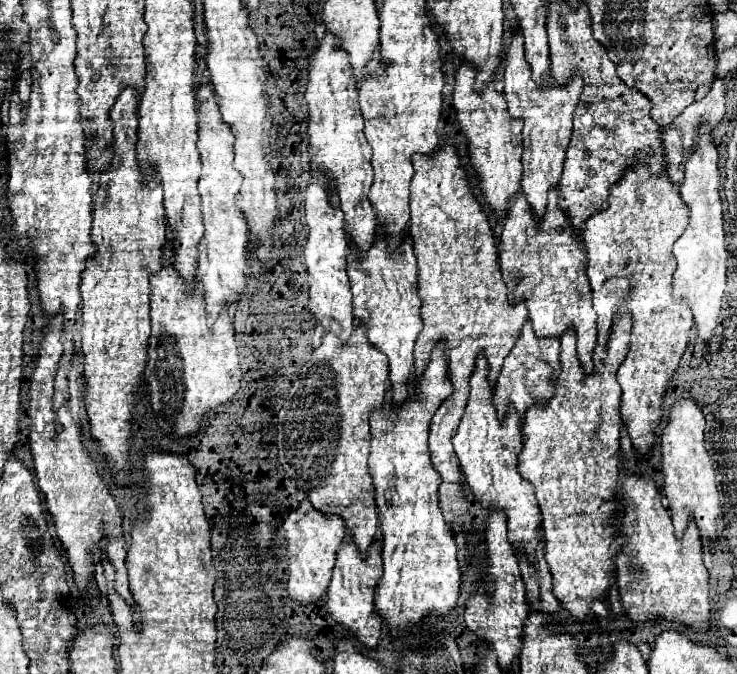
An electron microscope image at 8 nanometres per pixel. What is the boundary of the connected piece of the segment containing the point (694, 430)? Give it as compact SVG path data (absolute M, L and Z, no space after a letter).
M680 398L672 412L670 422L662 434L662 474L664 474L664 496L678 538L684 534L688 522L696 522L702 540L716 544L716 518L720 516L720 490L716 484L716 470L712 458L704 446L704 414L690 398Z

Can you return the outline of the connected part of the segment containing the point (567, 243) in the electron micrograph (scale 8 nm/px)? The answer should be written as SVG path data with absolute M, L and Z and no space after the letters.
M558 188L548 194L548 208L542 224L534 224L532 210L524 194L516 194L510 202L508 218L502 224L500 234L500 270L508 290L510 302L524 300L530 312L534 334L560 338L566 330L574 330L578 340L578 358L584 374L592 372L592 354L596 348L596 314L592 308L590 284L586 278L586 250L574 236L574 230L566 214L558 208Z

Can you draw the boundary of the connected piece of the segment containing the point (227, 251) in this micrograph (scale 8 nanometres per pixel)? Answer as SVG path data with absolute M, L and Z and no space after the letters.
M206 80L200 88L198 88L198 100L202 102L198 108L198 120L200 120L200 130L198 130L198 150L200 150L200 160L202 160L202 176L198 182L198 192L202 196L202 224L204 224L204 238L198 246L200 250L200 258L198 258L198 280L204 286L204 298L206 298L206 312L210 318L210 326L216 322L218 314L226 308L232 306L234 302L238 302L242 298L242 294L246 292L246 246L248 246L248 228L246 228L246 220L242 218L238 206L236 206L236 196L242 184L242 176L234 170L232 166L232 146L234 146L234 134L230 132L230 128L222 122L220 118L220 110L218 110L218 102L216 102L216 94L212 84Z

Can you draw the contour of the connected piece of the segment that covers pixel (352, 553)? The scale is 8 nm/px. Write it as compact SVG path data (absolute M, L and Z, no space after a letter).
M350 540L342 542L342 548L338 550L336 566L334 566L332 582L330 582L330 588L326 592L326 608L328 608L334 624L340 624L342 628L350 630L368 648L376 648L380 634L382 634L380 632L382 622L374 614L374 592L376 592L380 576L382 576L380 542L374 542L370 546L366 560L362 560L354 542L350 542Z

